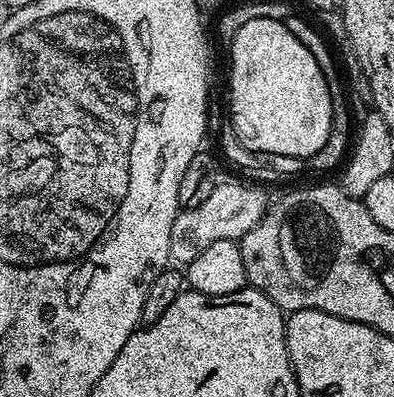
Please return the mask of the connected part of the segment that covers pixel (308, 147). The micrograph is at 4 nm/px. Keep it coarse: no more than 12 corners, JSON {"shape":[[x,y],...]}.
{"shape":[[284,21],[230,37],[231,119],[254,151],[304,158],[329,86]]}

